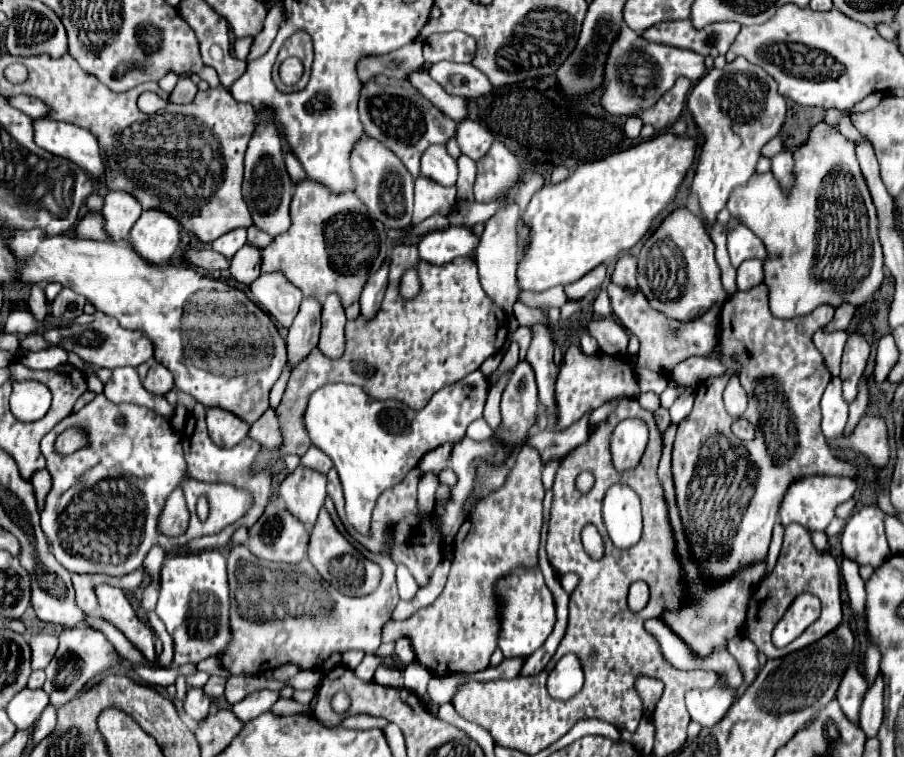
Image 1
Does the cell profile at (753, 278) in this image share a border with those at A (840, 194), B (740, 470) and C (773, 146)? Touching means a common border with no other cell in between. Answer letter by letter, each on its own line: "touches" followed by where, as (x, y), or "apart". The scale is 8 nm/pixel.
A: touches (762, 271)
B: touches (750, 288)
C: apart

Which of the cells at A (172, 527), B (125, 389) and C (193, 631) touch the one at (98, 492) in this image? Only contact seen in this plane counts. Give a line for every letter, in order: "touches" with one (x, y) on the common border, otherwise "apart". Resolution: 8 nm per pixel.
A: touches (162, 508)
B: touches (136, 405)
C: touches (176, 552)

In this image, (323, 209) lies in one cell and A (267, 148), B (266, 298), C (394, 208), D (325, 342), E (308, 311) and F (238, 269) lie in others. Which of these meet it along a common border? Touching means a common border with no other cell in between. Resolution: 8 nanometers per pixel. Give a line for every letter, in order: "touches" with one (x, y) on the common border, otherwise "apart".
A: touches (289, 215)
B: touches (286, 279)
C: touches (368, 211)
D: touches (338, 297)
E: touches (313, 297)
F: touches (259, 261)

